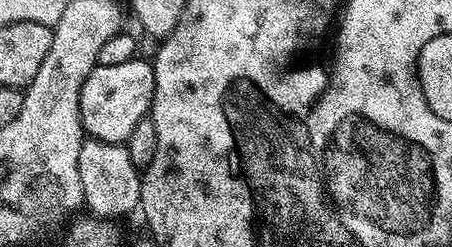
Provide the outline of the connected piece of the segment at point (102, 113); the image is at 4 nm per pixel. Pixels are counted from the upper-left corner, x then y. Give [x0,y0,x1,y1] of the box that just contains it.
[79,58,155,143]

